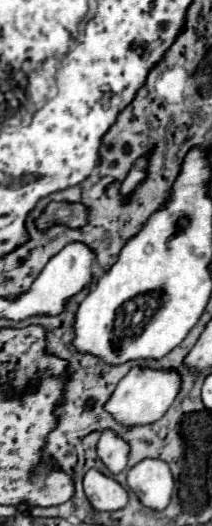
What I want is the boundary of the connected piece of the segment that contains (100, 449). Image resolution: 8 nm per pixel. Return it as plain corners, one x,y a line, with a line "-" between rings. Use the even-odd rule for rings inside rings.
109,430
101,434
101,440
97,444
97,456
109,468
111,474
119,474
125,470
127,454
129,454
129,444
125,440
117,438

